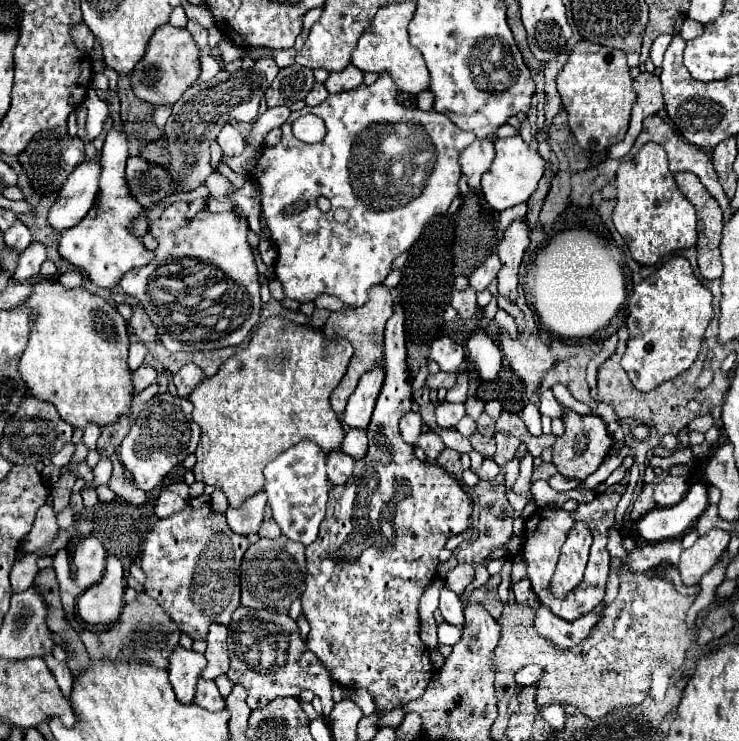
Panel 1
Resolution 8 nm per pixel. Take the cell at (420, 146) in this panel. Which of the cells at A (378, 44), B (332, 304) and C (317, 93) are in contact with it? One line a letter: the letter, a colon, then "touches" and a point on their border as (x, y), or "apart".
A: touches (390, 76)
B: touches (332, 296)
C: touches (320, 103)

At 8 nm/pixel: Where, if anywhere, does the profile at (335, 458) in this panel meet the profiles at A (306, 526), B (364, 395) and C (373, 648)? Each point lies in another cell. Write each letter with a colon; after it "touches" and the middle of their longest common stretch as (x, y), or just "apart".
A: touches (326, 470)
B: apart
C: touches (349, 476)

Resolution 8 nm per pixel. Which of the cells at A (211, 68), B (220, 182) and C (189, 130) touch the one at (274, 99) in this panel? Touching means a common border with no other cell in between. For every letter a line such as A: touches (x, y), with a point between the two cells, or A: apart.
A: apart
B: apart
C: touches (270, 83)

